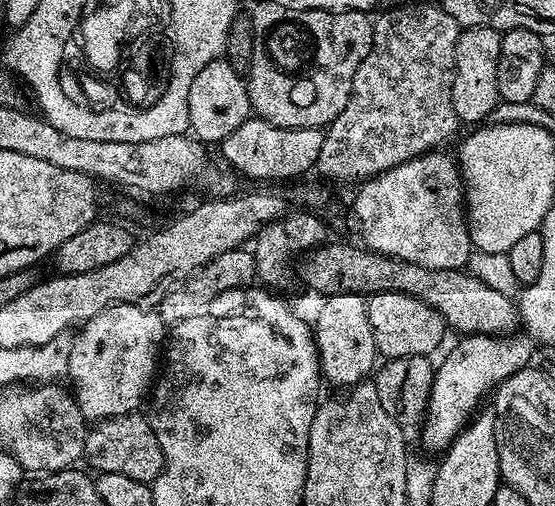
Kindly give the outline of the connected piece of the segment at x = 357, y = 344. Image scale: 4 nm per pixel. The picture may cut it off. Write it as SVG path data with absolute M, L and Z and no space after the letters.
M361 292L325 297L321 301L322 309L319 310L318 317L312 320L314 341L318 343L318 367L321 368L322 379L327 385L335 384L341 390L349 390L355 384L363 383L375 371L376 349L366 302L367 297Z

